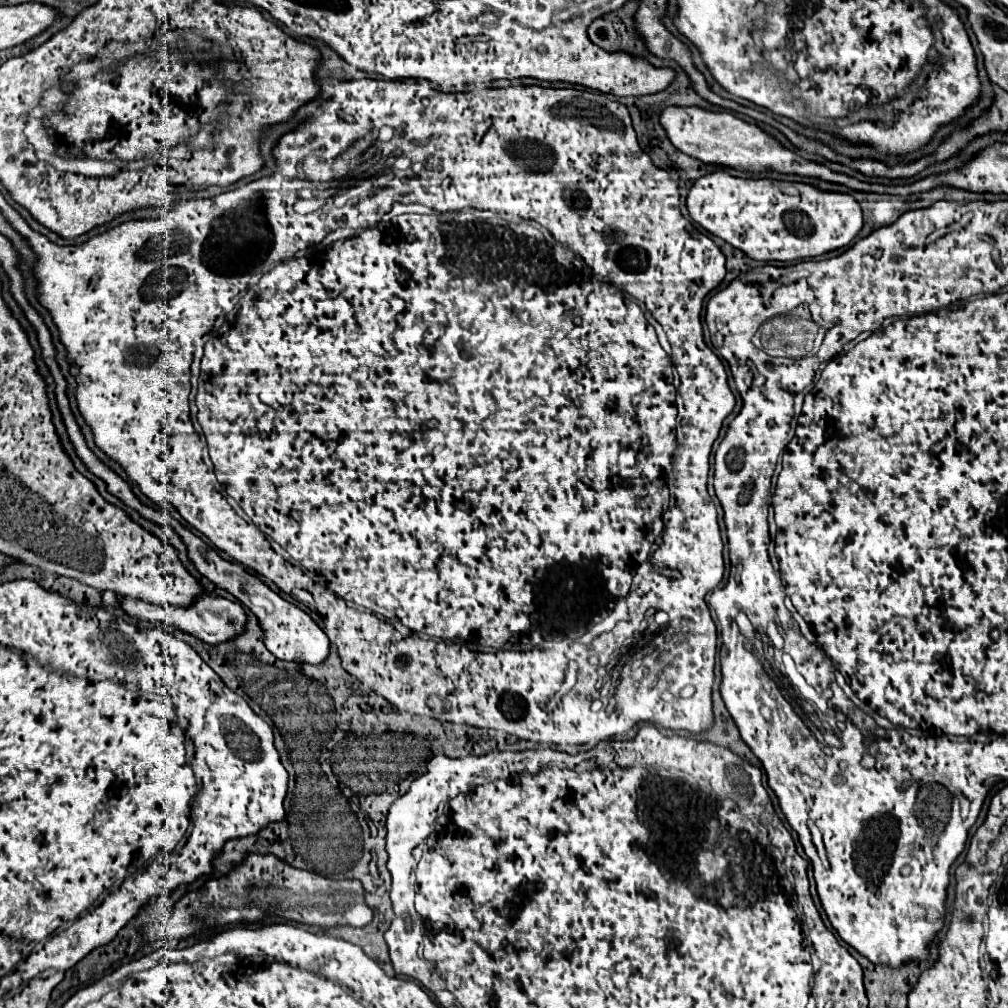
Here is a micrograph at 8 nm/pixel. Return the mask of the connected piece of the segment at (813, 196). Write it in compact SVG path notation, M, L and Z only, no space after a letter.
M712 172L696 180L686 206L702 228L760 262L810 260L848 246L862 230L862 210L850 194L820 192L802 182L732 178L728 172Z

